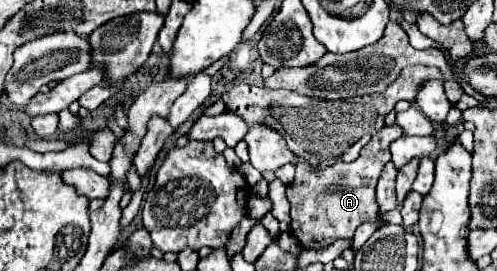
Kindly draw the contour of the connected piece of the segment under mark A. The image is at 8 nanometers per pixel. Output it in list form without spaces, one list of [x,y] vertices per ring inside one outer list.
[[[397,125],[379,129],[351,163],[337,161],[321,169],[309,165],[305,159],[297,161],[295,179],[287,185],[287,199],[291,203],[291,235],[295,235],[305,249],[325,249],[337,239],[353,239],[361,223],[375,223],[379,219],[375,185],[385,163],[391,159],[389,145],[401,135],[403,131]]]

